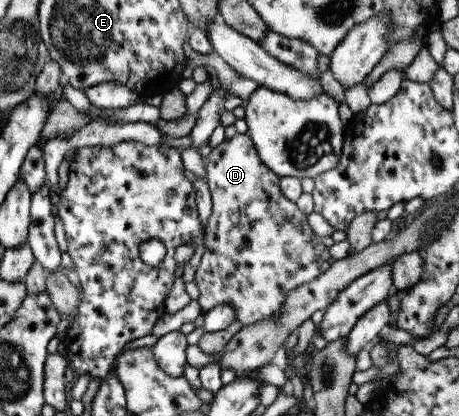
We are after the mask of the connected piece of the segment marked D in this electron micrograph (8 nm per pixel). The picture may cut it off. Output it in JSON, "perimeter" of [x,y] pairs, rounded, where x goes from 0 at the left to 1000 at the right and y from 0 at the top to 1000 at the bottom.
{"perimeter":[[[538,320],[490,329],[481,346],[462,356],[447,406],[464,495],[444,548],[444,608],[420,673],[438,702],[429,726],[442,750],[468,736],[503,736],[512,745],[512,772],[525,786],[595,767],[610,755],[634,697],[712,656],[732,625],[717,608],[717,591],[682,560],[669,517],[643,486],[617,471],[608,423],[569,389]]]}

